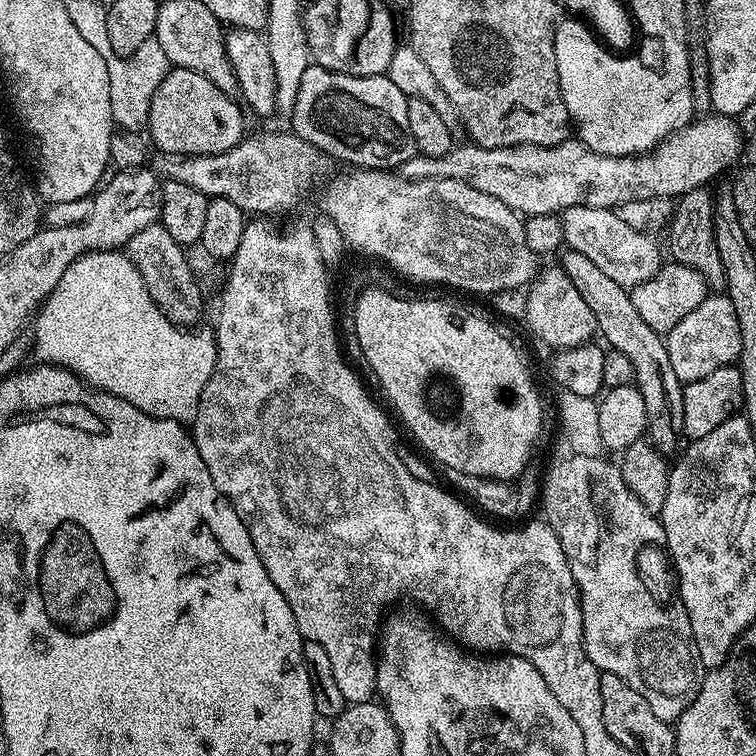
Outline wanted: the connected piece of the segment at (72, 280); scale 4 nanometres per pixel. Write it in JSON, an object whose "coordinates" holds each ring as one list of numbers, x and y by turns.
{"coordinates":[[123,251,87,252,79,256,40,305,34,324,35,320,34,346,52,348,52,364,57,368,67,368,85,384,114,394,154,418,181,422,196,419,202,390,206,390,216,365,213,329,196,326,189,330,170,323,144,289,142,274,138,274,134,262]]}

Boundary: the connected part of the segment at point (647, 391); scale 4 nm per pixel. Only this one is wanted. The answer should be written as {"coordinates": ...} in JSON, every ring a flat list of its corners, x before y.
{"coordinates":[[564,250,559,256,559,268,566,270,570,282,574,282,586,306,590,306,596,319,596,331,601,337,604,335,603,343,611,351,621,352,626,354,626,358,630,358,635,386,642,394,642,402,646,402,647,439,659,452,675,453,681,447,680,440,682,441,684,436,682,426,684,384,678,378,678,374,674,374,674,366,670,366,670,354,665,337,650,330,650,326,642,322,642,317,638,315,638,309,632,301,631,291,618,286,614,278,606,278,602,270,598,270,598,266,594,266,594,262,586,258,586,254]]}

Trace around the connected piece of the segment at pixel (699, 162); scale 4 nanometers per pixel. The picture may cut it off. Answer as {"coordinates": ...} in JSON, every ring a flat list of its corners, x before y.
{"coordinates":[[704,114,699,118,693,119,692,123,685,128,680,128,667,140,663,140,657,144,650,152,643,153,639,156,607,156,606,154,598,154,594,150,590,150,586,145,580,143,579,139,569,138,566,142,562,142,558,146,530,146,529,144,519,144,517,148,479,148,475,142,467,142,461,146,453,146,444,156,421,156,416,155,410,158,402,166,402,175,406,180,457,180,458,182,466,182,466,186,474,186,474,190,478,190,482,194,490,194,494,198,498,198,498,202,502,202,513,212,519,214,521,217,527,218,534,215,550,215,563,214,566,209,574,206,590,206,591,208,610,208,616,209,626,202,638,202,642,199,658,199,665,198,679,198,685,196,690,190,695,188,703,188,711,185,711,180,715,176,720,175,726,171,732,163,740,156,740,151,743,150,746,144,746,137,740,132,737,121,731,116,721,116,719,114]]}

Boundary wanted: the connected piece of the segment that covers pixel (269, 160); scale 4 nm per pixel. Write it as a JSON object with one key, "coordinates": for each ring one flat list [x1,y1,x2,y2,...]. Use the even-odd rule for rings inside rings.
{"coordinates":[[288,130,258,136,254,140,245,138,230,150,213,156,160,154,157,157,154,168,161,177,186,182,186,186,194,186,194,190,209,198,226,198,226,202,234,202,234,206,246,214,290,211,330,165,329,157]]}

